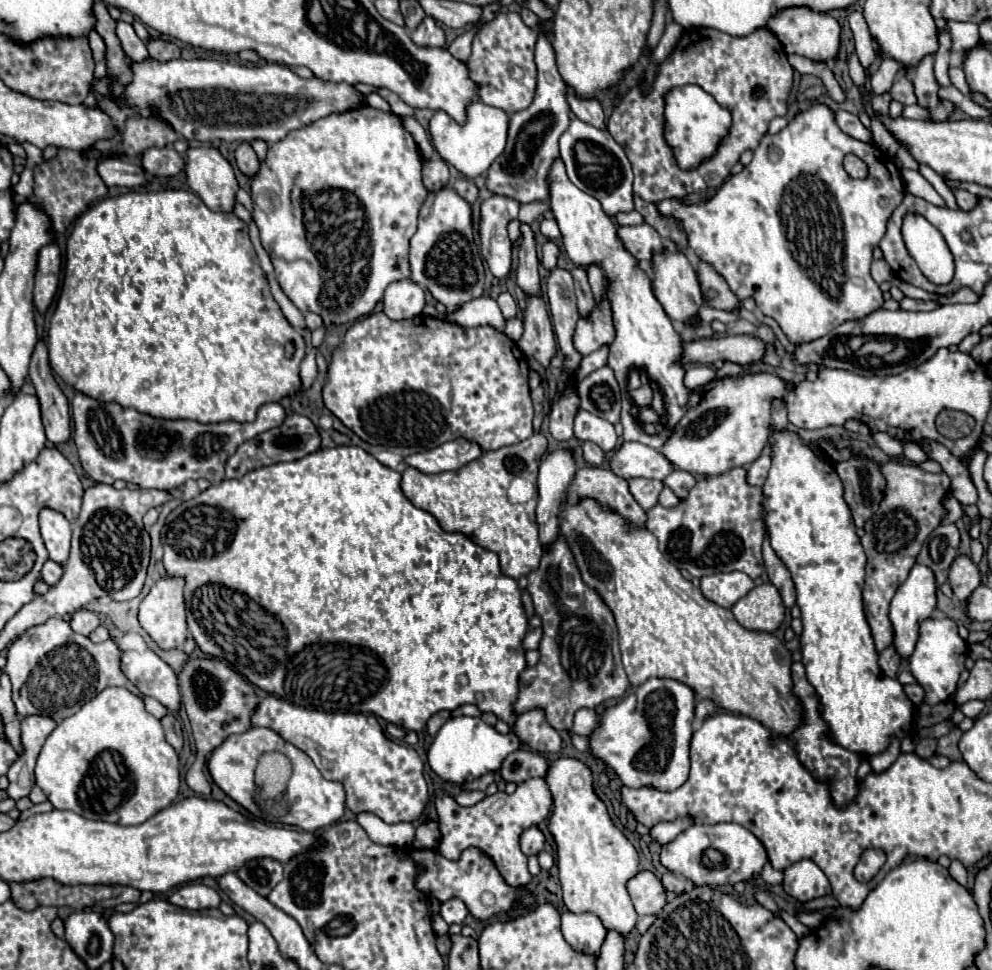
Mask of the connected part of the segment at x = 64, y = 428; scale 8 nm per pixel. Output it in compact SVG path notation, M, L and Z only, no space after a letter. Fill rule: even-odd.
M43 341L37 343L37 347L31 355L29 379L35 385L35 391L37 391L37 397L41 403L41 415L43 415L47 439L51 443L69 441L71 415L69 415L67 397L63 395L55 377L51 375L51 367L49 367L49 359L47 359L47 347Z

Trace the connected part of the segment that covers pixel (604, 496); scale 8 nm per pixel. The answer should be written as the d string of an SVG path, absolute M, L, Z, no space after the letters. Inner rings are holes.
M579 469L567 489L569 503L577 503L583 497L599 499L599 503L617 509L633 525L645 523L645 511L633 501L627 481L615 477L609 469Z

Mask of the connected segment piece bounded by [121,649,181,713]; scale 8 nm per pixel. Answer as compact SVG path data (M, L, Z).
M151 649L143 653L125 651L121 657L121 669L127 679L139 687L143 695L157 699L171 713L179 713L181 695L175 671L165 661L161 661Z

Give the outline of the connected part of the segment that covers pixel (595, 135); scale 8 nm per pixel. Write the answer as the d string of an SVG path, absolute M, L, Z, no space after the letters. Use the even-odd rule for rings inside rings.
M571 119L571 125L569 129L561 135L559 139L559 151L561 151L561 157L567 165L567 175L569 179L585 193L589 193L591 197L595 197L601 205L603 205L603 211L613 217L617 213L629 213L633 209L633 173L631 173L631 165L629 165L629 159L627 155L623 153L623 149L615 143L615 139L607 133L607 129L599 129L599 127L593 127L581 119Z

